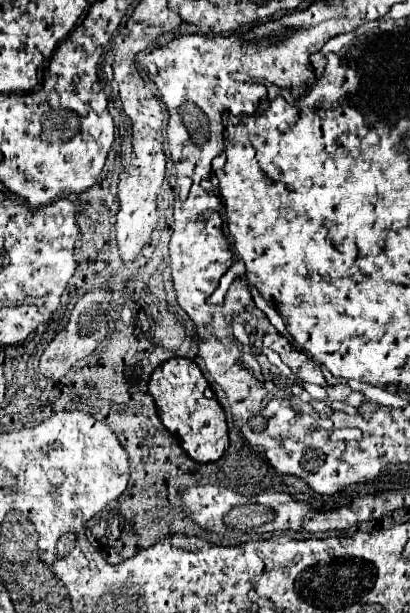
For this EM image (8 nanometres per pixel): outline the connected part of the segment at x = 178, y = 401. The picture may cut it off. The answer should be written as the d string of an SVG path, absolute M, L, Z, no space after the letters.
M171 358L165 364L161 364L151 374L149 392L155 398L157 414L163 426L171 430L171 434L179 440L181 448L187 452L187 456L191 456L191 460L207 464L219 460L225 454L229 446L225 412L193 360Z

